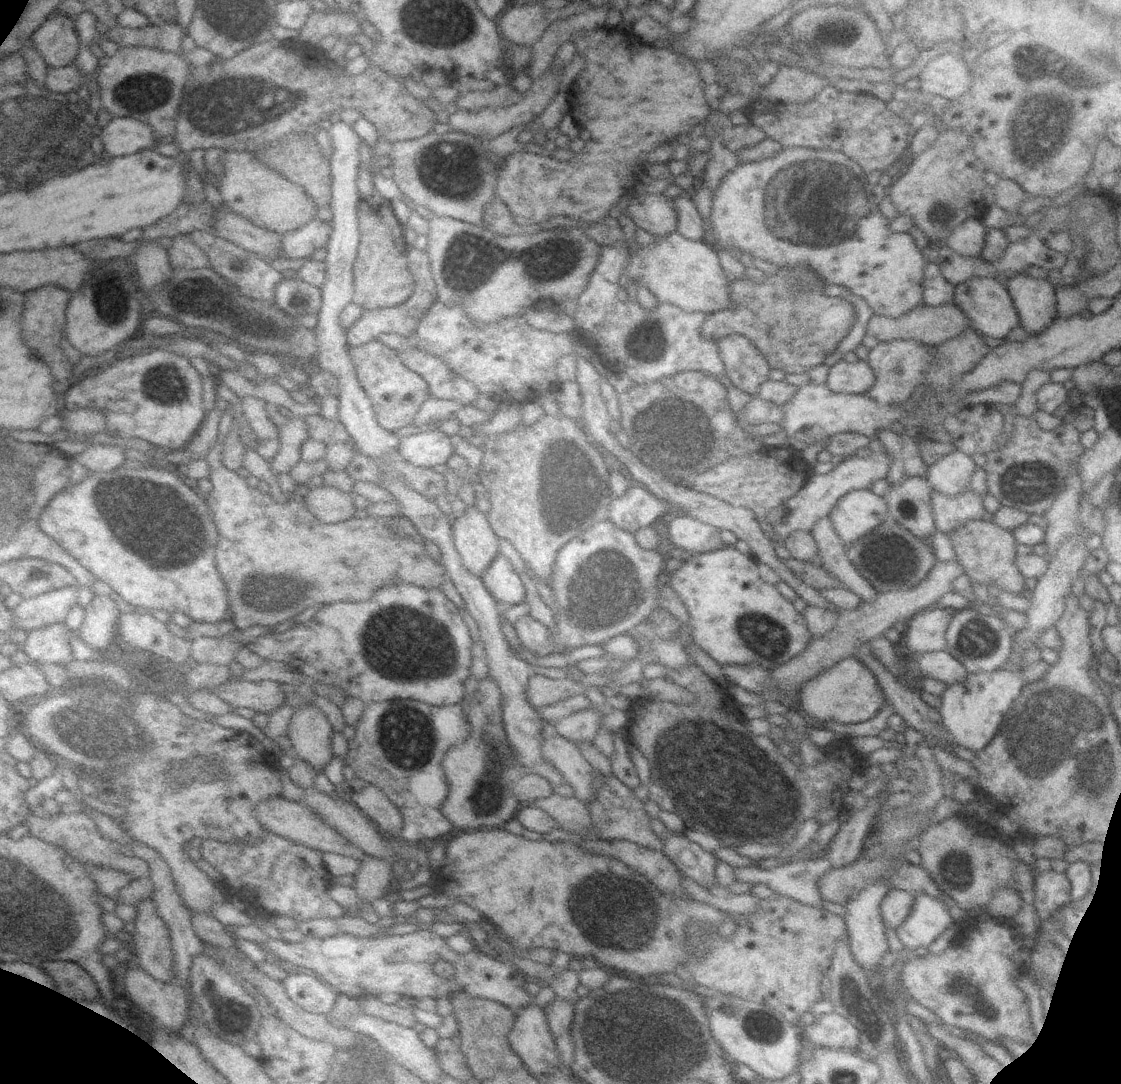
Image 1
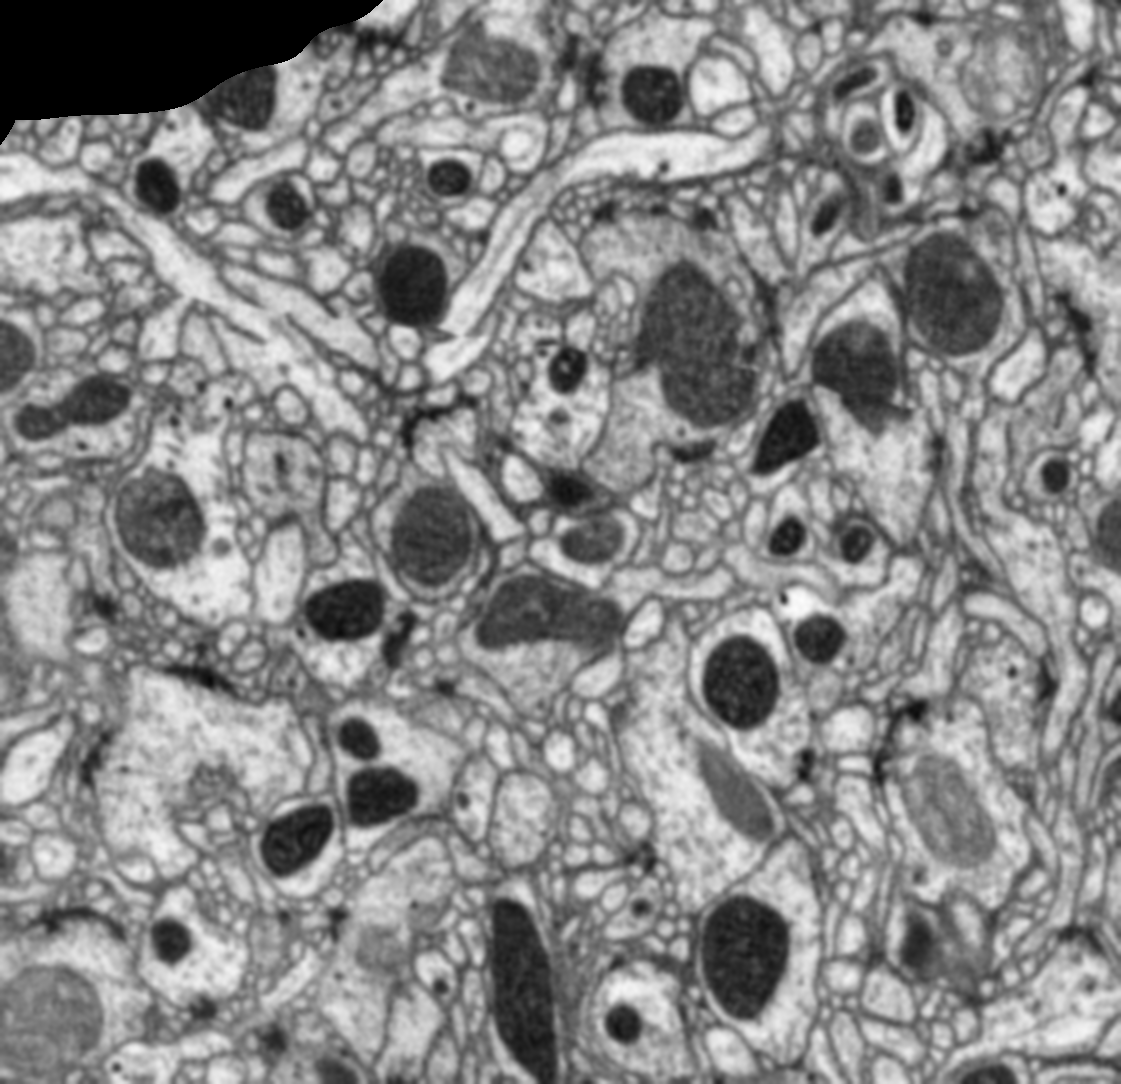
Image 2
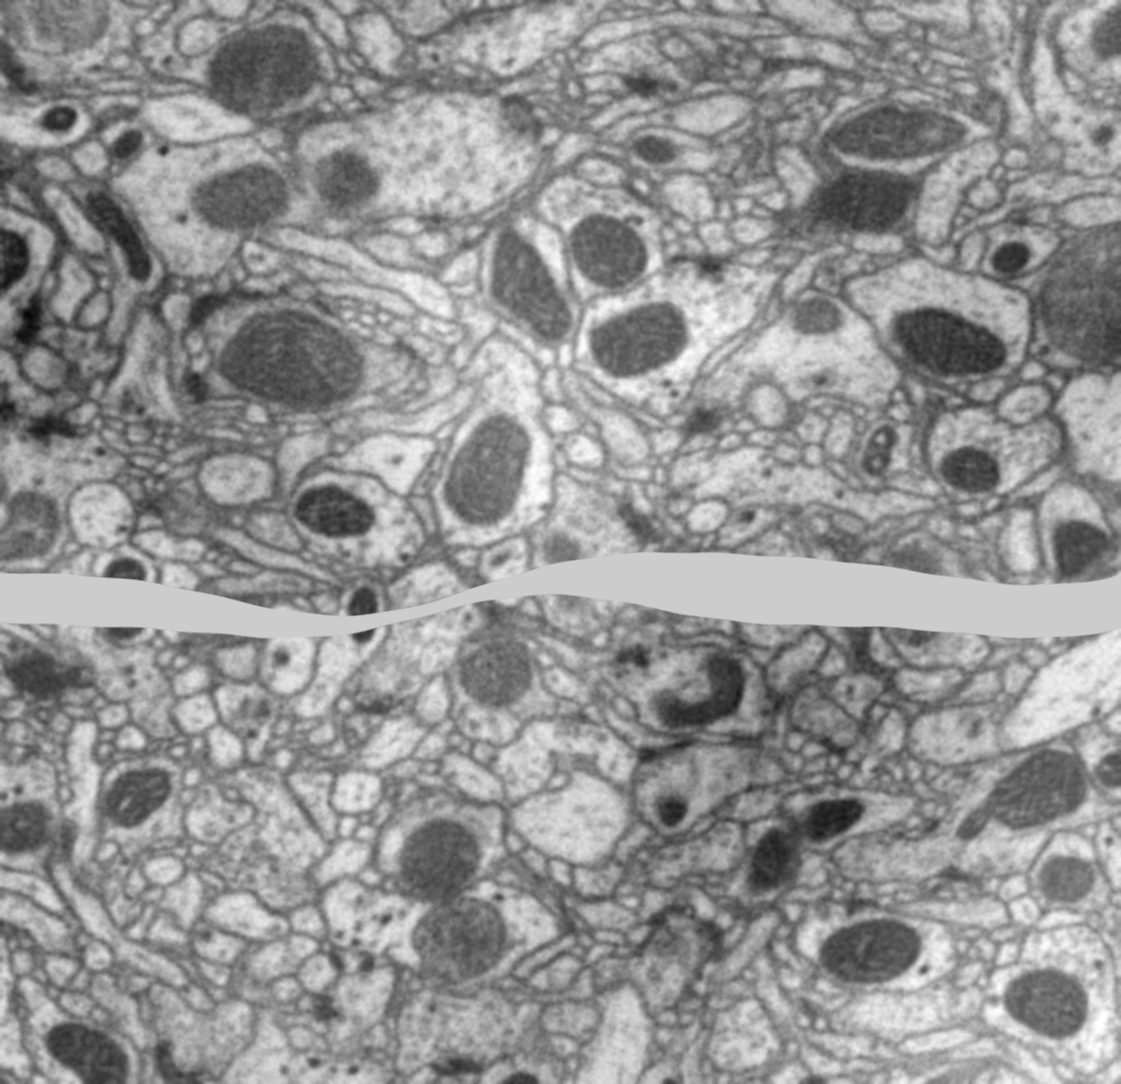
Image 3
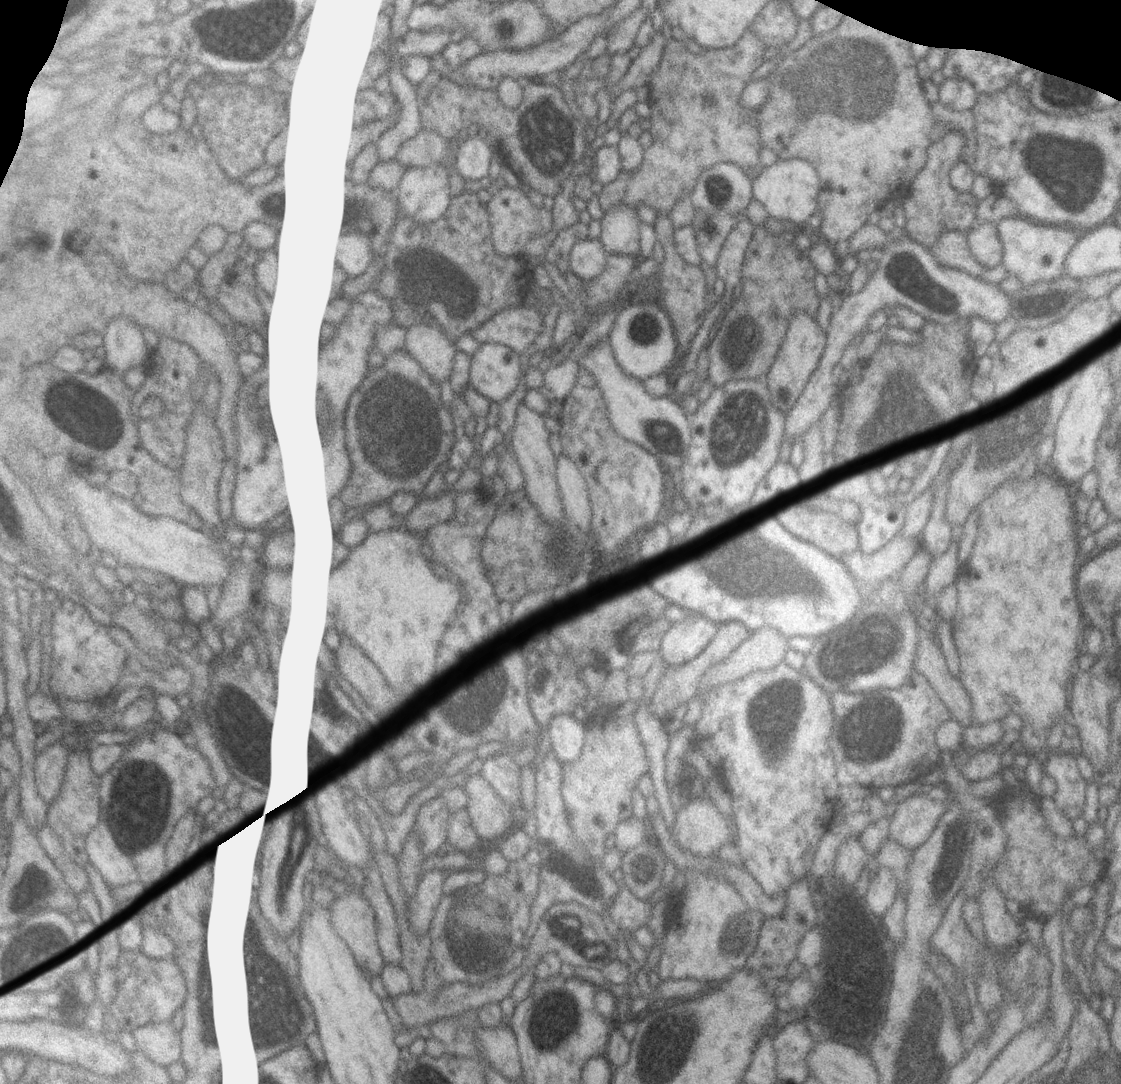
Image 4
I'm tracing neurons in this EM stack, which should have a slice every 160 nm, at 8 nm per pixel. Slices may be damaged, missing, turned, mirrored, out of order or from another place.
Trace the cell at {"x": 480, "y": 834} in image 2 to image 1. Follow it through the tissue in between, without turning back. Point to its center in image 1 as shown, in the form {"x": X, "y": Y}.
{"x": 442, "y": 385}

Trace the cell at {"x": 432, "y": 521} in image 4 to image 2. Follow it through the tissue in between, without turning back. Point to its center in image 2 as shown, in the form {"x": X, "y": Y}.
{"x": 344, "y": 497}

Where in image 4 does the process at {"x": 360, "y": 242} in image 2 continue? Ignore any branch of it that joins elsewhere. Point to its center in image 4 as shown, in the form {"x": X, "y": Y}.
{"x": 696, "y": 117}

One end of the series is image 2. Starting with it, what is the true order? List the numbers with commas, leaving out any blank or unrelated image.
2, 1, 3, 4

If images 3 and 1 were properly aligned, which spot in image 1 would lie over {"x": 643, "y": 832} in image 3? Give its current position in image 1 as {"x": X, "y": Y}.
{"x": 600, "y": 232}

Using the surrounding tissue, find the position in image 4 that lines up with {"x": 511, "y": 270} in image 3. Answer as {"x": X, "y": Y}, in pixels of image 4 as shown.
{"x": 889, "y": 634}

